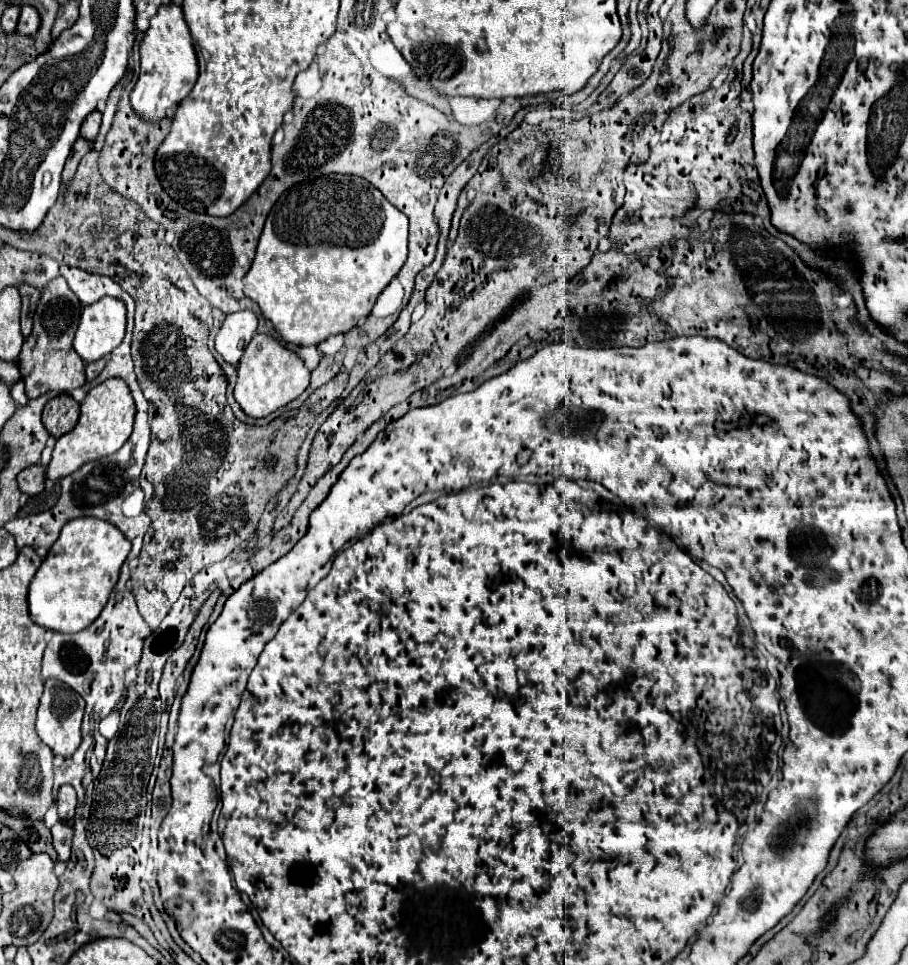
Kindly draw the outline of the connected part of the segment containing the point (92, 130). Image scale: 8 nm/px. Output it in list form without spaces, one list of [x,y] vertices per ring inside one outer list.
[[[98,109],[92,111],[90,115],[86,115],[86,119],[82,123],[82,135],[84,135],[84,139],[88,139],[88,141],[96,139],[98,129],[100,129],[100,119],[102,119],[102,113]]]

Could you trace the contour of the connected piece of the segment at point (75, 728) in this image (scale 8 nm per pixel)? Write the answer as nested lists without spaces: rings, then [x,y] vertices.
[[[56,679],[46,681],[44,685],[44,695],[40,699],[40,707],[38,707],[38,721],[36,721],[36,729],[40,739],[54,751],[54,755],[60,757],[72,757],[74,751],[80,747],[82,743],[82,715],[84,715],[84,699],[72,691],[66,683],[60,683]]]

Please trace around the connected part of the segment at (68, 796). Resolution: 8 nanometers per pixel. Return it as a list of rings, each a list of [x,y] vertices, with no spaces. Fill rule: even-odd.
[[[62,785],[58,791],[58,815],[62,821],[70,821],[74,817],[74,809],[76,809],[76,791],[68,785]]]

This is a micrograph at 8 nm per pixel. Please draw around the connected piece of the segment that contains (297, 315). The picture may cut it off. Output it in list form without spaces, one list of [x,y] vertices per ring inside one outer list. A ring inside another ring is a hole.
[[[332,173],[332,175],[318,177],[316,181],[310,181],[310,183],[298,183],[294,187],[290,187],[278,199],[278,203],[272,207],[272,211],[270,211],[270,215],[266,219],[264,231],[260,235],[256,257],[252,261],[250,271],[244,275],[242,283],[244,283],[246,297],[250,297],[252,301],[256,301],[260,305],[262,315],[274,323],[274,329],[282,335],[282,339],[286,343],[292,343],[292,345],[318,345],[324,339],[328,339],[330,335],[348,333],[352,327],[356,327],[360,317],[368,317],[374,303],[376,303],[376,299],[378,299],[378,295],[398,275],[398,271],[402,269],[406,257],[408,257],[408,219],[402,215],[402,211],[398,211],[394,205],[390,205],[388,199],[376,187],[372,187],[368,181],[364,181],[360,177],[348,177],[348,175],[340,177],[338,173]]]

